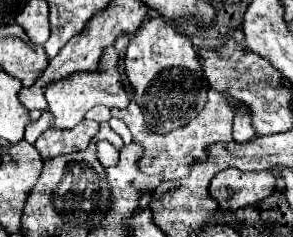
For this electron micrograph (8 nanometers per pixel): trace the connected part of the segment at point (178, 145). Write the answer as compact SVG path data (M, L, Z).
M209 90L207 106L199 112L197 118L193 118L183 128L169 132L167 136L157 136L157 134L151 134L147 130L141 108L135 102L131 102L123 110L113 108L111 116L123 120L127 124L127 128L131 130L131 134L133 134L133 142L143 146L143 156L141 156L141 162L139 162L139 170L143 174L161 178L161 182L177 182L177 180L185 178L185 174L189 174L189 166L193 166L193 162L197 162L197 158L205 158L205 150L209 150L209 146L213 142L231 142L233 140L233 136L231 136L233 108L215 90Z

